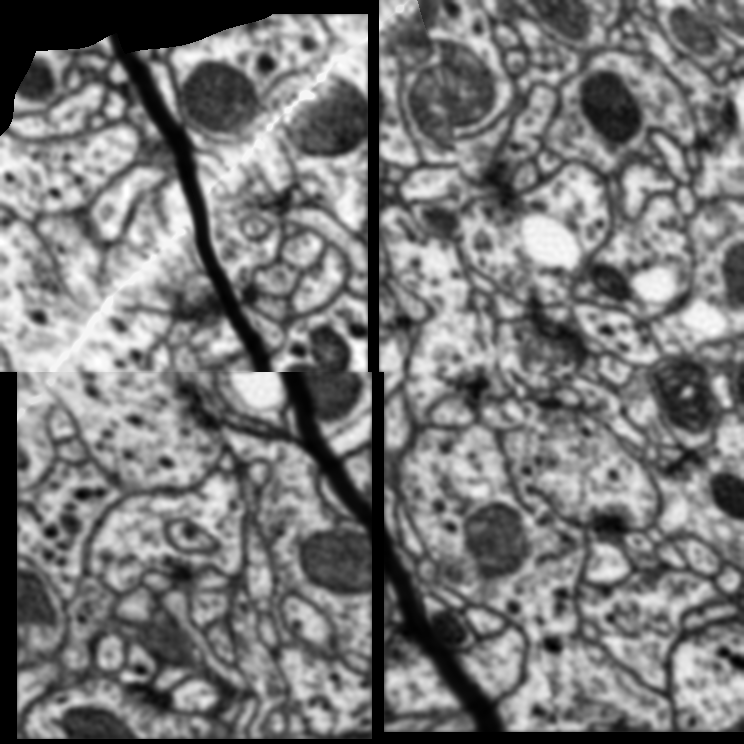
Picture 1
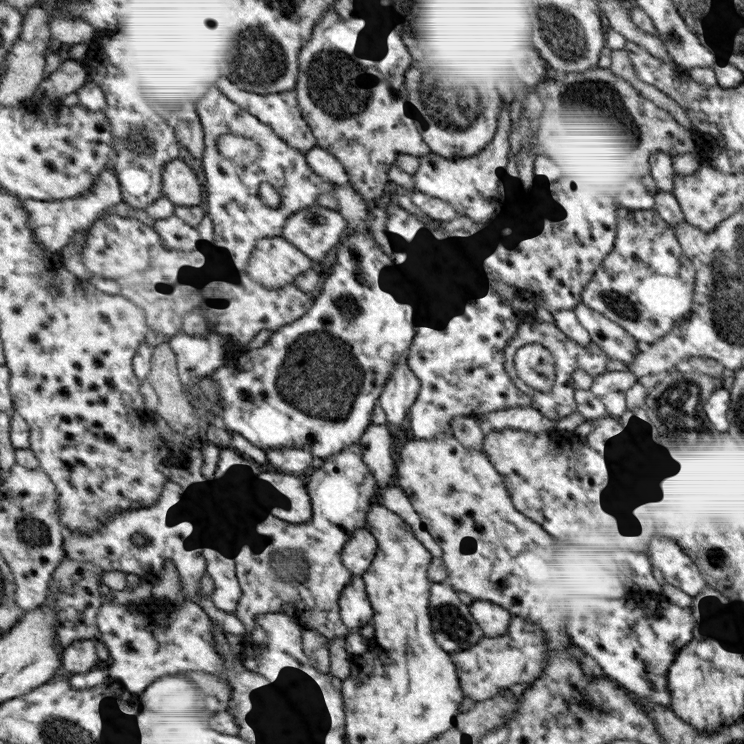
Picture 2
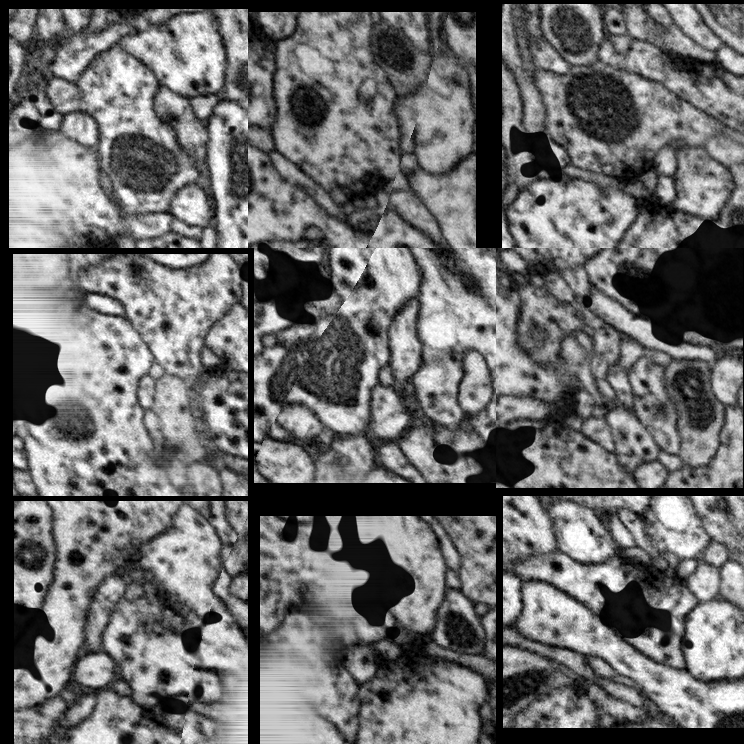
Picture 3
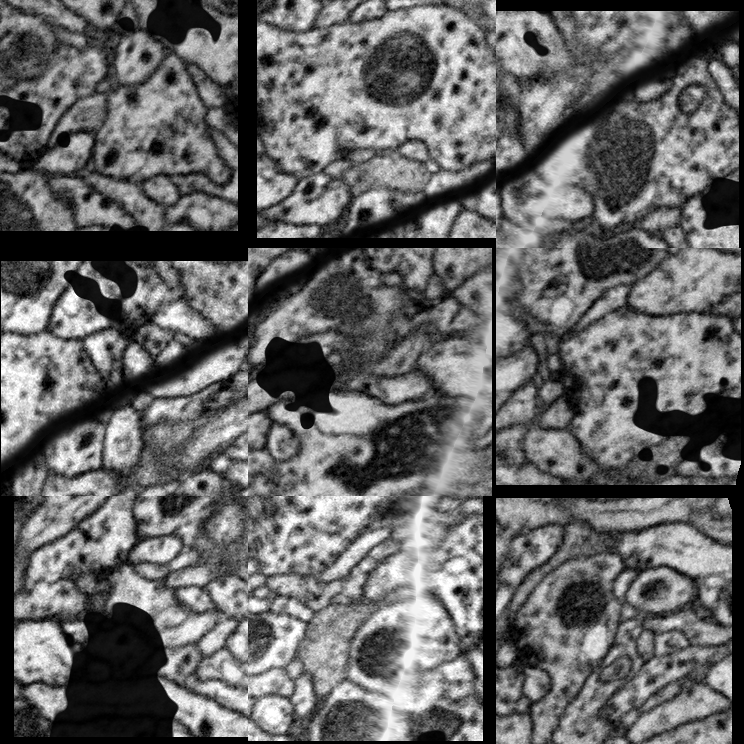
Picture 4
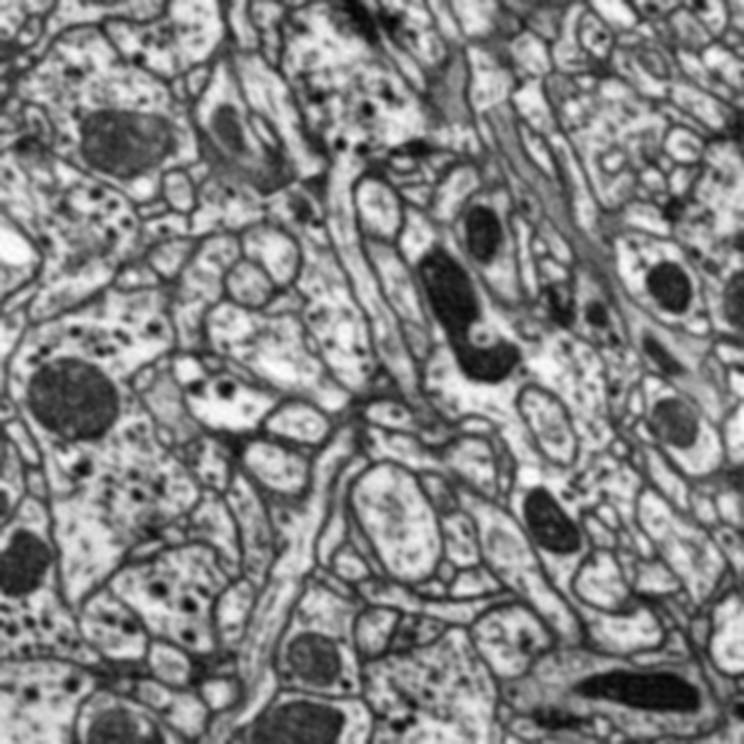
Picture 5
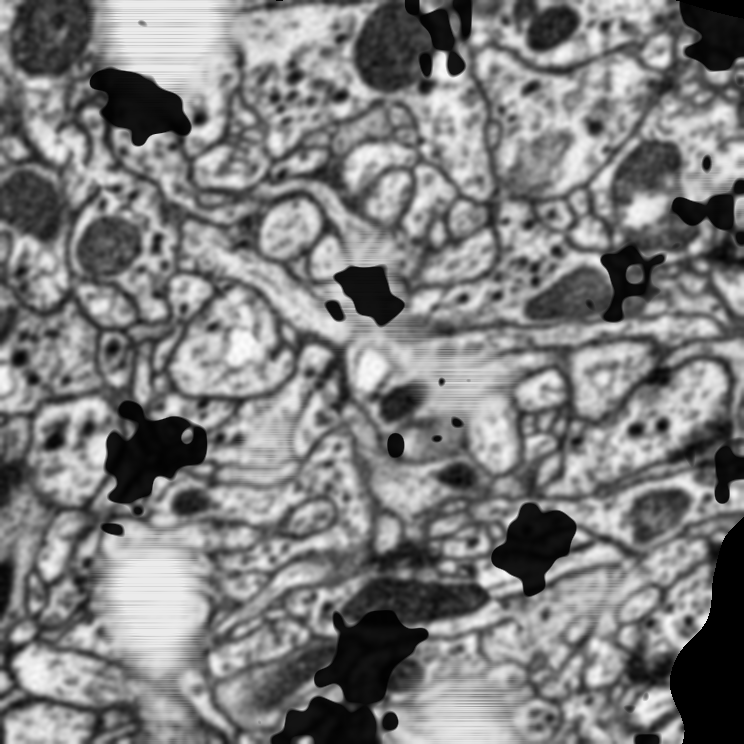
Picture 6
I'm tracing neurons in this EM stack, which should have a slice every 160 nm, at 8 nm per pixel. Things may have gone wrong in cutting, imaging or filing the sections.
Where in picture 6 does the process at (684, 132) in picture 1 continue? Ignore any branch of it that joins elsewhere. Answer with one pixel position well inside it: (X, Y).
(543, 617)

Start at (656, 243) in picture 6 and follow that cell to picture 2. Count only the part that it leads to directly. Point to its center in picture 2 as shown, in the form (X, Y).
(144, 142)

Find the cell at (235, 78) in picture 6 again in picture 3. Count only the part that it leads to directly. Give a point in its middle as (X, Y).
(163, 649)

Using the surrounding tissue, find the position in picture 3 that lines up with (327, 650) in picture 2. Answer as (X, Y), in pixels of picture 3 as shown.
(344, 656)

